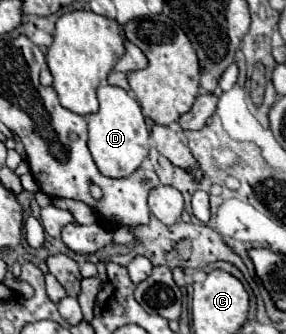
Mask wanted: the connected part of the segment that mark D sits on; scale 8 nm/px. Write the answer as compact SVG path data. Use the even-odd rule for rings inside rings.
M101 85L97 89L99 111L87 115L89 125L89 151L97 169L107 177L129 177L135 169L141 167L143 159L149 155L149 129L145 117L135 97L125 89L115 85Z

